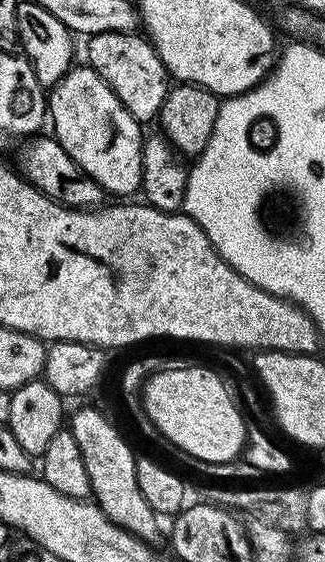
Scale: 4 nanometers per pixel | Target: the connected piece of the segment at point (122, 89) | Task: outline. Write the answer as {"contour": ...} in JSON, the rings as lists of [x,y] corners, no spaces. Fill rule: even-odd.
{"contour":[[[99,33],[87,38],[86,44],[87,64],[105,81],[110,91],[114,91],[122,107],[126,107],[126,111],[130,111],[132,118],[138,122],[155,122],[170,92],[170,78],[167,67],[162,59],[158,59],[147,36],[136,33]]]}

